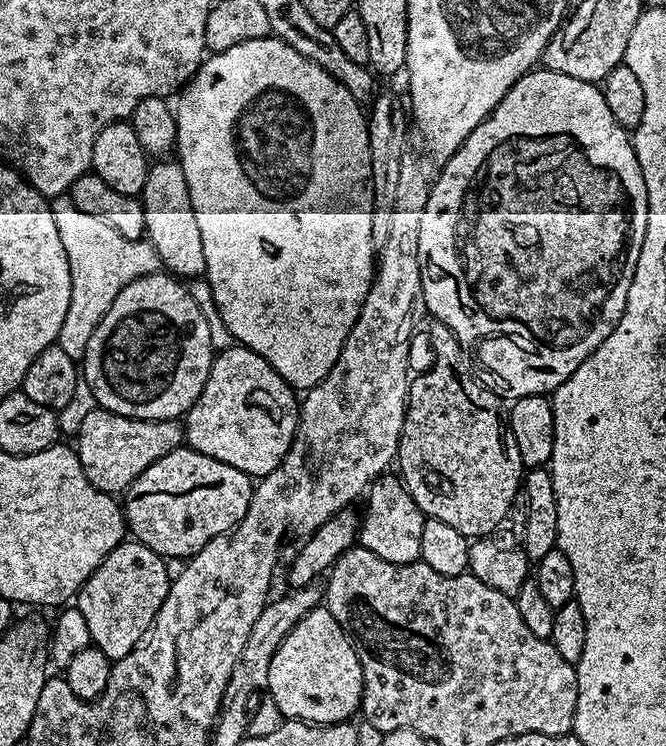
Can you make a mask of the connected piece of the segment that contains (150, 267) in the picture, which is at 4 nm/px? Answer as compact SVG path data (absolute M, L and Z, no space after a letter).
M67 195L55 197L51 205L54 226L58 226L58 234L70 262L70 307L66 310L62 330L58 330L55 347L70 354L72 360L80 362L86 354L86 346L90 346L90 334L94 334L98 322L106 318L110 302L114 302L114 298L118 298L118 294L122 294L130 282L151 272L161 271L162 265L154 246L147 239L122 238L122 234L118 234L114 226L106 226L102 218L82 214L82 210L72 205Z

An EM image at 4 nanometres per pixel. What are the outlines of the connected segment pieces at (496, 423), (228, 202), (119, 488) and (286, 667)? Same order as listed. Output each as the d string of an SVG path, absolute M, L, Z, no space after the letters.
M433 319L431 323L428 336L436 351L436 361L429 372L422 373L417 380L415 377L408 386L408 409L398 453L399 475L416 505L424 511L425 517L446 522L446 526L454 526L454 530L458 530L463 536L488 538L495 533L498 522L502 522L506 510L510 510L510 506L516 501L516 493L521 491L526 469L510 430L506 404L503 404L505 401L495 391L492 393L472 373L472 368L464 357L467 356L465 349L456 341L452 329L438 319Z
M269 34L262 38L254 38L254 42L242 42L238 46L230 46L230 50L222 50L221 52L213 52L201 64L200 69L193 74L191 80L184 85L179 93L178 99L175 101L174 111L176 114L176 146L175 151L180 152L178 162L182 166L182 170L186 174L186 186L190 190L190 202L194 202L194 218L198 218L198 231L202 234L202 250L206 253L206 266L204 267L204 276L207 279L214 302L218 306L218 314L222 314L222 322L226 322L226 330L230 330L233 341L237 345L254 350L262 358L266 358L268 365L282 377L287 384L291 384L293 389L307 390L316 385L319 380L326 378L326 374L334 366L334 362L338 362L342 346L346 342L346 338L350 334L350 330L354 326L354 322L361 319L360 311L364 305L364 299L368 293L367 288L372 285L374 275L374 245L370 238L370 218L372 217L372 201L370 199L370 185L368 182L368 122L366 112L361 101L355 100L350 94L350 90L346 90L346 86L342 86L334 79L326 70L322 70L322 66L318 66L314 62L310 62L310 58L306 58L302 54L298 54L298 50L294 50L294 46L286 46L286 42L276 39L275 36Z
M92 406L80 420L74 447L82 462L82 470L94 487L109 494L123 494L134 478L146 470L146 466L158 462L158 458L170 454L184 443L184 426L179 419L139 420Z
M327 606L310 610L310 614L306 614L306 618L302 618L302 622L298 622L298 626L294 626L294 630L286 634L274 658L270 658L267 695L274 698L281 717L325 726L339 724L352 718L352 715L357 715L363 689L364 679L358 654L348 638L344 625L336 621Z

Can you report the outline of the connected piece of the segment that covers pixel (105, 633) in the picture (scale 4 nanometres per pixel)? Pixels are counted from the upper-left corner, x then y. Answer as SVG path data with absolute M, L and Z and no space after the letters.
M125 539L124 543L110 550L110 554L86 578L75 597L75 607L86 618L92 644L110 661L126 658L137 644L147 637L148 630L156 620L158 610L168 593L170 571L165 557L137 542Z

